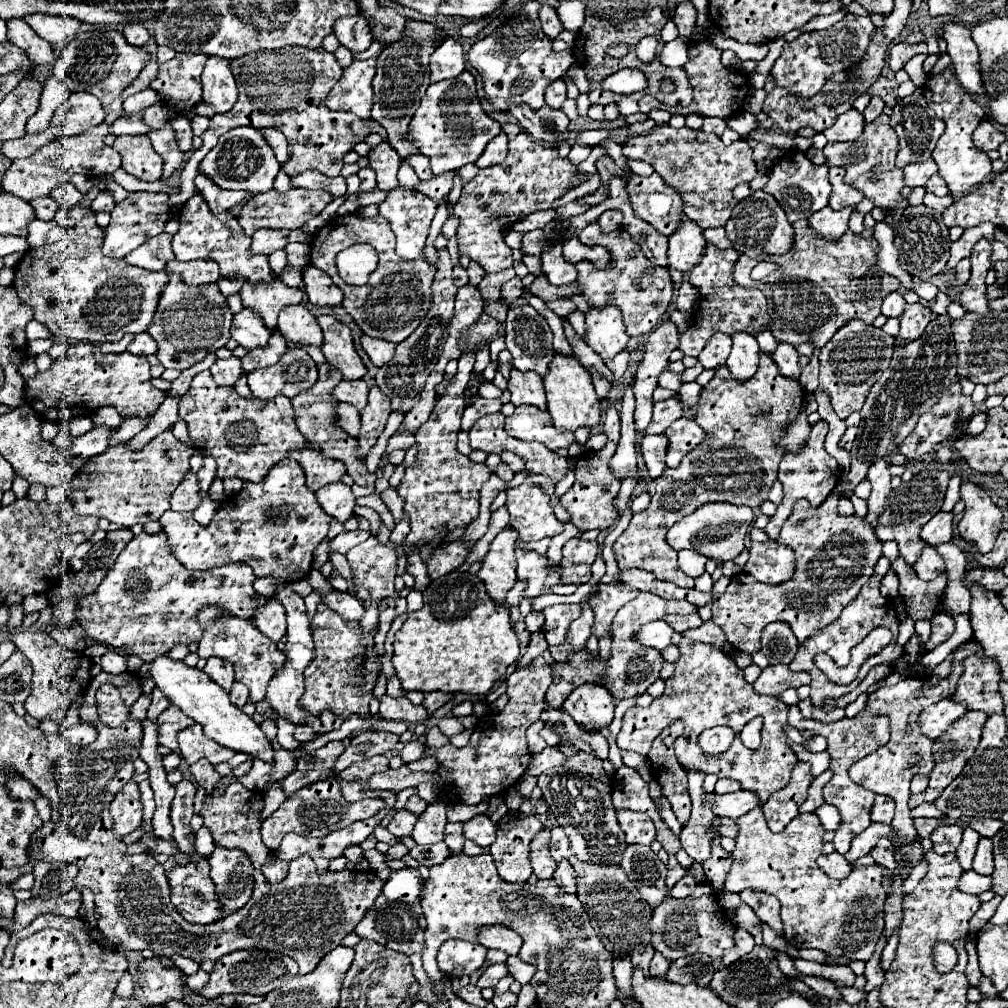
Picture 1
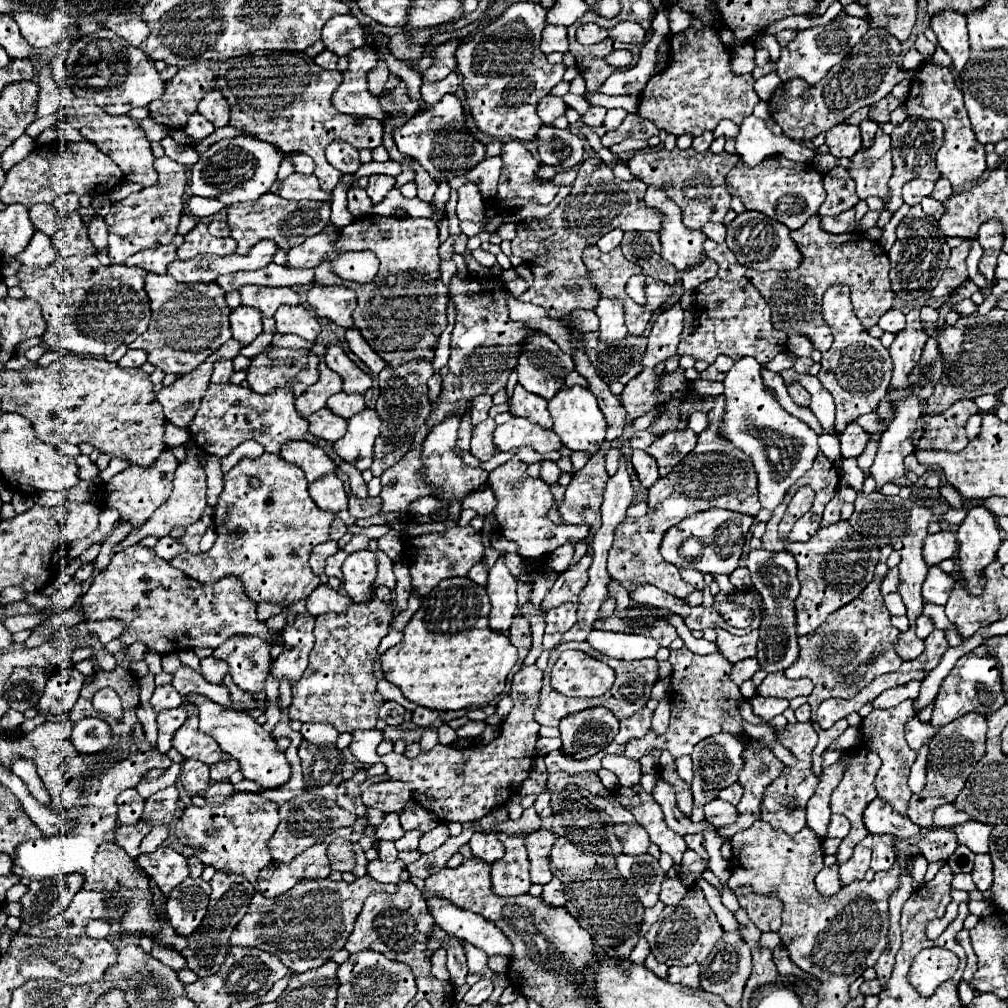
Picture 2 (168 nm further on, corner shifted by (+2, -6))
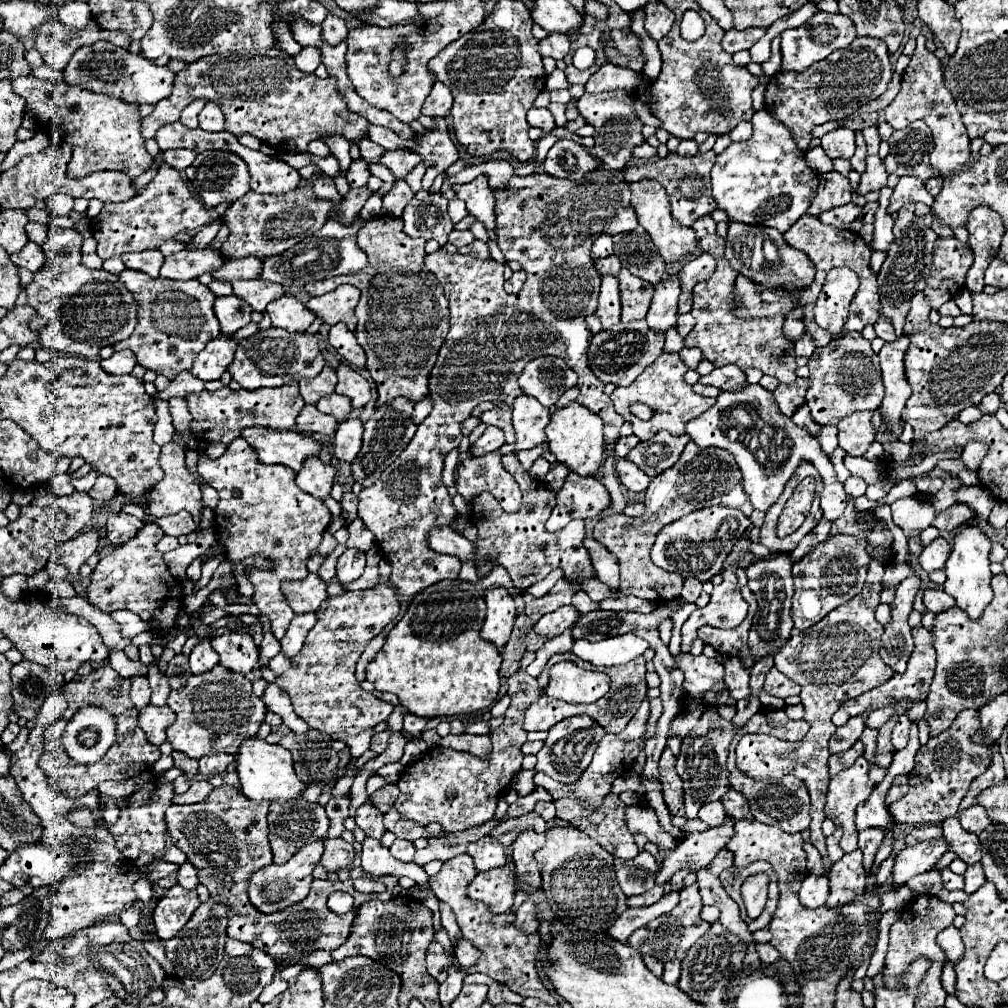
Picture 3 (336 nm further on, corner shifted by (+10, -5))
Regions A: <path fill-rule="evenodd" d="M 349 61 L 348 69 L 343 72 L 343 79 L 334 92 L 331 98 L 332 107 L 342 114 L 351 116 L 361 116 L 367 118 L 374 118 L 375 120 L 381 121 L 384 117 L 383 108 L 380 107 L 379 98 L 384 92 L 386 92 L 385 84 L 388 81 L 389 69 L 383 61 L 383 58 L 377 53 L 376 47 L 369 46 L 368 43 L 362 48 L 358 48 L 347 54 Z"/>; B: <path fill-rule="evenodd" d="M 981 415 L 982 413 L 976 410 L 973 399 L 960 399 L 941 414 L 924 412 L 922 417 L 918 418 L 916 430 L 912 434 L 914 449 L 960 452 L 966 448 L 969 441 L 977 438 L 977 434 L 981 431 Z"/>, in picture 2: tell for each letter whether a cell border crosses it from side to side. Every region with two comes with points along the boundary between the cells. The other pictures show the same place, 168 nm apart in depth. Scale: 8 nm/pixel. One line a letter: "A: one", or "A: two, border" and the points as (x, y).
A: two, border (380, 56), (376, 65), (368, 73), (367, 79), (367, 87), (377, 96)
B: two, border (976, 410), (964, 425), (965, 436), (969, 440)

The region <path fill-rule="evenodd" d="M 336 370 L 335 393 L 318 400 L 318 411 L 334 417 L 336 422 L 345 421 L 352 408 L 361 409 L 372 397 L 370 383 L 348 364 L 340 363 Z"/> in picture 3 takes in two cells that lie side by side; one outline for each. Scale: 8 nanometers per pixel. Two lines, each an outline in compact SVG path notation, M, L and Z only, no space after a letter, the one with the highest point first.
M340 363L337 368L335 392L345 395L350 401L351 407L361 409L372 397L370 383L348 364Z
M336 392L323 396L315 404L318 411L334 417L336 422L345 421L346 418L348 418L348 413L350 413L353 408L345 395L339 395L339 393Z

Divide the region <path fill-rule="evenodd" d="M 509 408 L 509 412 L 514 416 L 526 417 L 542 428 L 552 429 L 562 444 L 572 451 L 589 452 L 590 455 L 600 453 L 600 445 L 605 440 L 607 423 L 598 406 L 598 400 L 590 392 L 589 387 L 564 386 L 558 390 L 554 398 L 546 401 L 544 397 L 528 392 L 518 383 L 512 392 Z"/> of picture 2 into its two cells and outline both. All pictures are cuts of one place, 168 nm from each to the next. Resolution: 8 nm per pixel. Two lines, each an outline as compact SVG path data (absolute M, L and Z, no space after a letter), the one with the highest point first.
M520 383L516 384L512 392L509 408L514 416L526 417L542 428L551 429L553 426L545 398L528 392Z
M564 386L564 388L558 390L554 398L547 401L547 408L553 420L551 429L566 448L572 451L589 452L590 455L600 453L600 445L605 440L607 423L598 406L598 400L590 392L589 387Z

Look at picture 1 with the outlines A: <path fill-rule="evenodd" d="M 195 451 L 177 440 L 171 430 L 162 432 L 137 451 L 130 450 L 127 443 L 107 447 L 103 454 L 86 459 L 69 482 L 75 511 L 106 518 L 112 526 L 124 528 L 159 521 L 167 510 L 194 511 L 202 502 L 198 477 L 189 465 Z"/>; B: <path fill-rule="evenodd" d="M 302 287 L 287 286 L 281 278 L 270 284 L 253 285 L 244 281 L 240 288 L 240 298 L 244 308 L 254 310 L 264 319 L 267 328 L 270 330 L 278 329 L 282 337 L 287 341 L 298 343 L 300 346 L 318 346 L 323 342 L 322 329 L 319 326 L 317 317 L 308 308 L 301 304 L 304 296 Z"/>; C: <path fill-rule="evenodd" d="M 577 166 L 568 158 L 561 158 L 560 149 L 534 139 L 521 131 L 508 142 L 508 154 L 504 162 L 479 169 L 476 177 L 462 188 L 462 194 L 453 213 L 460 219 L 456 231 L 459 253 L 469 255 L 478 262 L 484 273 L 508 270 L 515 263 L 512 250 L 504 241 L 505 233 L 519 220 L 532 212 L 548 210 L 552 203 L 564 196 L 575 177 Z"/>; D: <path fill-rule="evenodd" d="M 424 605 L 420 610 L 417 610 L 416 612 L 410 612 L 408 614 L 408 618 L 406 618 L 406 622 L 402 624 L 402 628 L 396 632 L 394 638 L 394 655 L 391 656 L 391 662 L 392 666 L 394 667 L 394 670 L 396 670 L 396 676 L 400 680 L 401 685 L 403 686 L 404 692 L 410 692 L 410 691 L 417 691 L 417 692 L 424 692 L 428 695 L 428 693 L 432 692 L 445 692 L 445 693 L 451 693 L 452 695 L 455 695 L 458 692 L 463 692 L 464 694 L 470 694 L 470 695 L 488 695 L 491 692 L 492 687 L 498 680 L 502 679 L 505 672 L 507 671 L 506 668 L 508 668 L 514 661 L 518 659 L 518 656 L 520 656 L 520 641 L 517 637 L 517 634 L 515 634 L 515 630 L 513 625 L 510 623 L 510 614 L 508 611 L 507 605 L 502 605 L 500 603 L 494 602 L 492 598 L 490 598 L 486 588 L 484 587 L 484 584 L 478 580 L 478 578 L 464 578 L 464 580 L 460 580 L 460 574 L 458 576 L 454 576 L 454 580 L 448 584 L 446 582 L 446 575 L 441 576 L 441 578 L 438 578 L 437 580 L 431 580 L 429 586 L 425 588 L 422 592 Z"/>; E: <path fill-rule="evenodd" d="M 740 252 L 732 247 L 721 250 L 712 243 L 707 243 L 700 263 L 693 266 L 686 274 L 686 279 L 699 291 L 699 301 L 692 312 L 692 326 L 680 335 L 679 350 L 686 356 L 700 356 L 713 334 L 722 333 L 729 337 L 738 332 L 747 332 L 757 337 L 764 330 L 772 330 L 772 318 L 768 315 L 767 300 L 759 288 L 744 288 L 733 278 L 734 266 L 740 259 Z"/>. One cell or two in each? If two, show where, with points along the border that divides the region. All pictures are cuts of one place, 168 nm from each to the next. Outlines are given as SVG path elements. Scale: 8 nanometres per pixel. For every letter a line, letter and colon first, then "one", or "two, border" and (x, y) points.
A: two, border (189, 470), (171, 493), (169, 498), (169, 507), (171, 509)
B: two, border (300, 304), (286, 305), (277, 315), (276, 328)
C: one
D: one
E: one

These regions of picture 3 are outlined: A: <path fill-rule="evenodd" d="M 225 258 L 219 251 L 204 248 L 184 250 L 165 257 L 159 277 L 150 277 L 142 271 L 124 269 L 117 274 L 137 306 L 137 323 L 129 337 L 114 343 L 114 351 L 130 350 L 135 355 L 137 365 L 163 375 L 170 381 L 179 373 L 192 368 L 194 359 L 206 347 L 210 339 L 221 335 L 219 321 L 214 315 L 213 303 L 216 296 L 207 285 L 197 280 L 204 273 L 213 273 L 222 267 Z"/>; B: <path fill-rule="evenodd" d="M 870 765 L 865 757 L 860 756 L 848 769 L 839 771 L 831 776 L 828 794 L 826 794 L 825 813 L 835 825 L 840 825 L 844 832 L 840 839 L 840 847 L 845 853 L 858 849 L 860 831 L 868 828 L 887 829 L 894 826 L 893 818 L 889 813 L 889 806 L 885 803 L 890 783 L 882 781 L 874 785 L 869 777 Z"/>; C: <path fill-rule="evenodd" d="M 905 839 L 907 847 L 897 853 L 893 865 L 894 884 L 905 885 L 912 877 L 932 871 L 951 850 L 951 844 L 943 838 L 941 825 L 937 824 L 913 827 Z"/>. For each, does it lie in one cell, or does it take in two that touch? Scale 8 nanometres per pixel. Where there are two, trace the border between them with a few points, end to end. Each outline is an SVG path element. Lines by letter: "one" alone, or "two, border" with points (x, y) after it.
A: two, border (159, 277), (178, 280), (196, 279)
B: two, border (875, 785), (870, 794), (855, 808), (854, 824), (859, 831)
C: two, border (942, 838), (921, 840), (907, 846)

